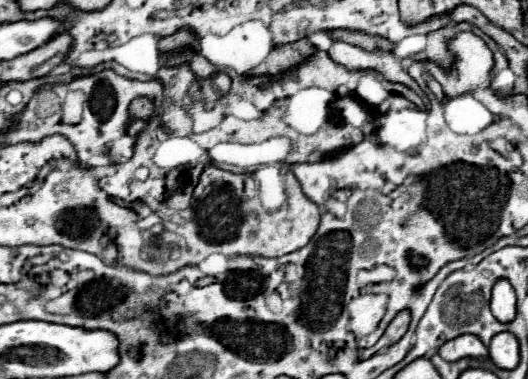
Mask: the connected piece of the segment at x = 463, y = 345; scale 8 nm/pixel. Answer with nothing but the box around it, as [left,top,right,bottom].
[438,336,488,362]

